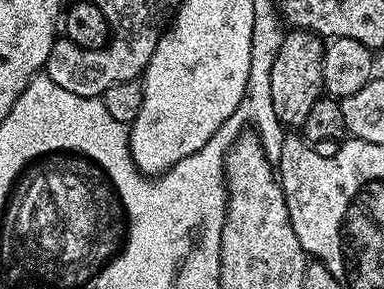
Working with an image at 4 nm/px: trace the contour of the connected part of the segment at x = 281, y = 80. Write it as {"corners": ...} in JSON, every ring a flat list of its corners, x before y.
{"corners":[[290,28,286,32,283,43,279,47,279,55,275,57,275,67,271,67,271,104,275,107,275,115,286,127,301,127,317,100,323,97,323,55,326,42,312,33,310,29]]}

